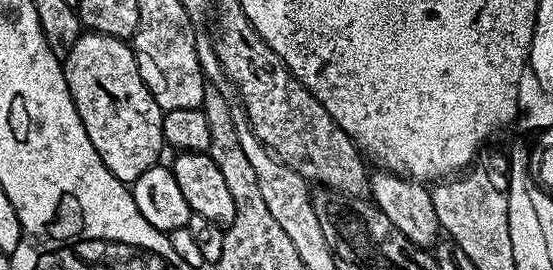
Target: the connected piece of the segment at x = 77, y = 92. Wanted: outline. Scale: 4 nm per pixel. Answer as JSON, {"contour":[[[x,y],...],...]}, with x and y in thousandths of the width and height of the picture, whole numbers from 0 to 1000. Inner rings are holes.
{"contour":[[[165,115],[146,119],[134,174],[112,215],[119,307],[127,322],[127,352],[134,367],[134,396],[141,396],[141,426],[148,441],[148,470],[156,470],[156,500],[163,500],[163,530],[170,530],[170,559],[192,604],[213,667],[237,678],[257,648],[273,611],[291,593],[289,563],[298,563],[293,500],[293,441],[298,407],[286,396],[278,352],[264,322],[257,278],[250,263],[246,200],[239,193],[230,148],[184,130]]]}

